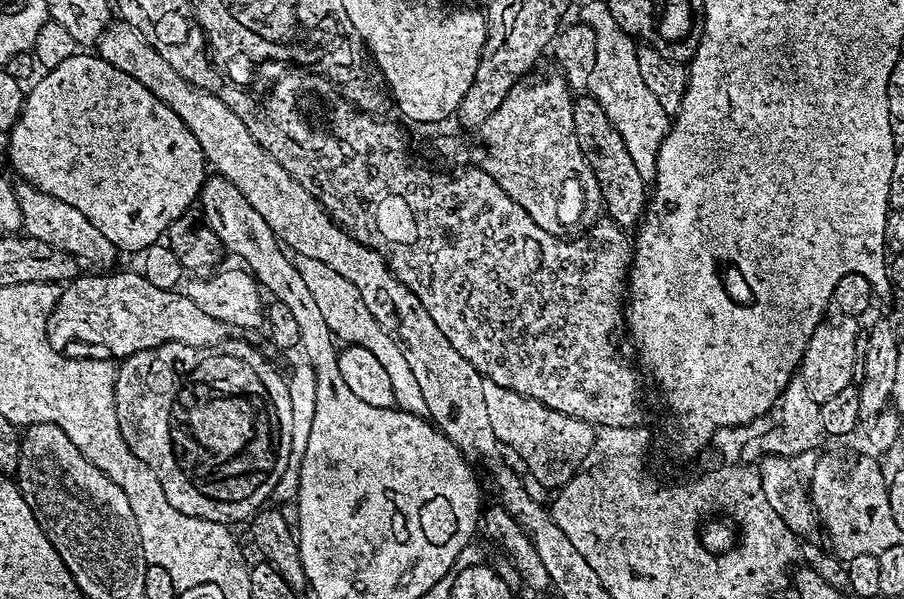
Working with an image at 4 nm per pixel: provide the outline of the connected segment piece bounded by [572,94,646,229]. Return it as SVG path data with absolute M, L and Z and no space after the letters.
M591 94L577 95L572 101L572 113L574 114L574 134L598 182L603 211L606 214L608 212L618 227L635 229L646 207L646 181L638 174L626 142L607 117L606 110Z

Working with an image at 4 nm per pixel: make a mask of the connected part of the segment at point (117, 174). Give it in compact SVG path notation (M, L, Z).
M91 55L71 56L58 67L43 73L44 77L33 86L32 93L30 91L27 93L24 106L20 110L20 117L16 119L12 131L7 137L7 140L9 139L8 156L12 159L13 170L21 176L19 178L21 181L31 184L33 188L39 188L41 192L57 196L62 202L82 210L82 214L86 214L86 218L90 218L90 222L94 222L94 226L98 226L98 230L102 230L102 234L106 234L106 238L110 238L116 244L117 249L124 251L125 248L128 254L135 254L140 249L149 248L151 244L157 243L167 233L168 227L183 212L193 207L194 201L200 195L200 185L206 179L206 171L204 172L206 161L194 134L190 134L190 130L184 125L182 118L178 118L178 114L174 114L174 110L167 108L161 100L156 100L154 94L150 94L150 90L146 90L146 86L142 86L138 82L134 82L134 78L122 74L122 70L110 66L105 60L100 59L99 55Z

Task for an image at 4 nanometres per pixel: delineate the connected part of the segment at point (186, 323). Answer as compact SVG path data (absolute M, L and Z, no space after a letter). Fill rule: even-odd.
M127 271L88 274L92 276L81 274L71 281L55 301L56 313L50 316L51 339L57 345L67 340L81 340L84 344L113 352L108 354L116 358L132 356L160 344L210 348L223 345L229 339L230 325L203 313L183 291L159 288L139 272Z

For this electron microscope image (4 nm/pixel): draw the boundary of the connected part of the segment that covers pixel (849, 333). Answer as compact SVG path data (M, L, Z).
M833 311L825 315L820 321L810 342L808 349L804 352L804 362L798 369L799 379L802 381L805 390L810 394L810 398L816 404L827 402L829 398L834 398L834 394L839 394L842 390L853 387L854 366L858 363L858 348L856 343L861 343L860 323L857 317L850 314L842 314Z

